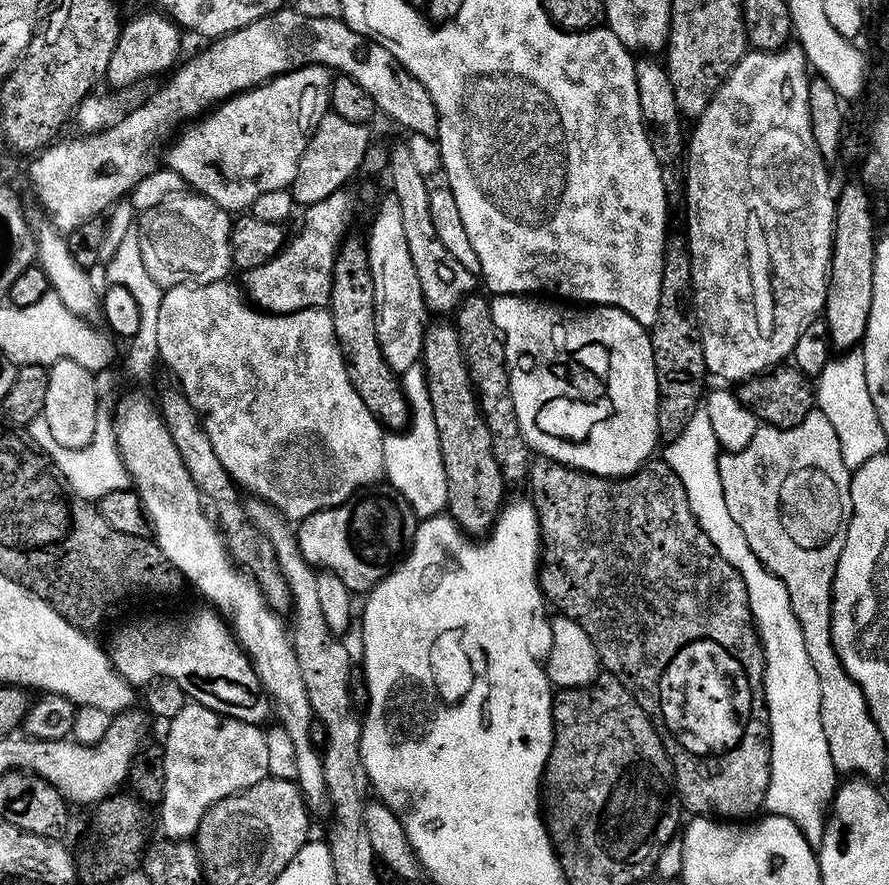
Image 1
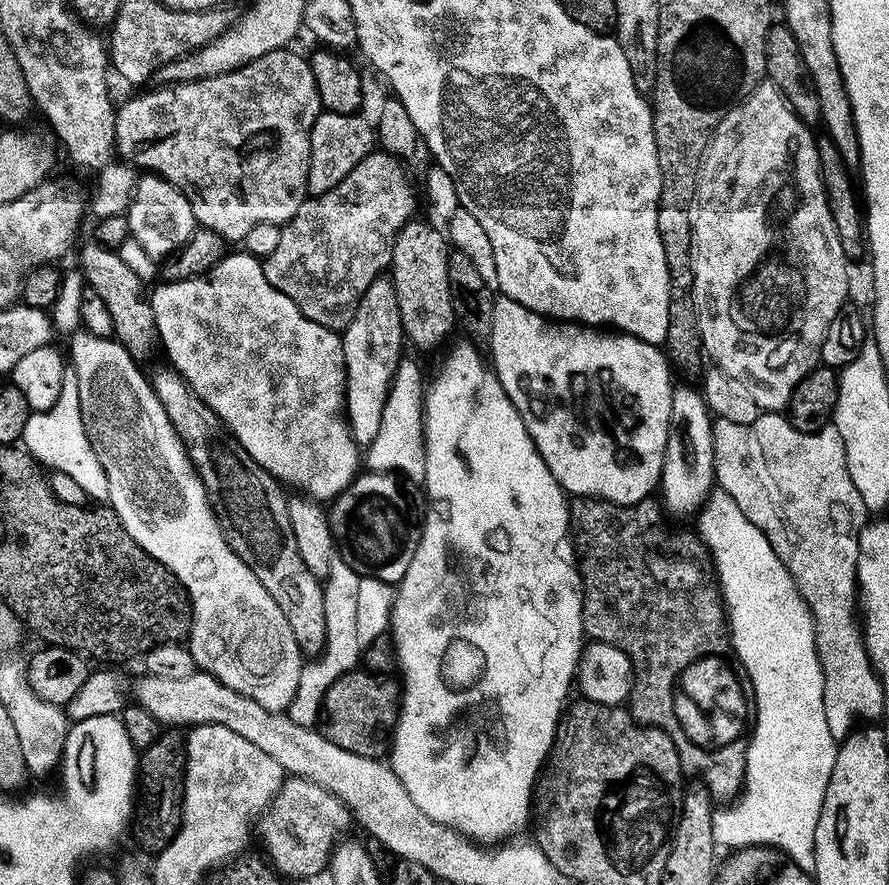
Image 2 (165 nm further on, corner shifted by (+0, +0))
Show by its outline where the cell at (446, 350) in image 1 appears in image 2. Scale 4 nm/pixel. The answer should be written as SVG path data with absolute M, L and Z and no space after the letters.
M409 219L401 226L392 242L390 281L396 292L397 310L401 316L403 335L416 348L436 348L452 332L457 323L452 305L454 286L448 277L449 241L445 233L427 219Z

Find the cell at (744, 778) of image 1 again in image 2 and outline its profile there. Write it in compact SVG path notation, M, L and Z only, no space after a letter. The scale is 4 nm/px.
M582 496L573 499L568 505L568 527L572 533L572 546L576 553L576 563L580 570L580 587L584 594L582 602L582 626L584 627L584 635L589 641L609 644L618 650L622 650L622 654L626 654L626 658L632 667L632 688L628 691L628 699L626 707L632 713L637 724L647 724L654 728L661 728L668 735L670 742L674 742L674 746L680 755L680 767L685 773L688 772L699 783L703 784L708 795L716 802L728 802L739 793L744 787L744 752L748 749L748 744L742 746L730 746L726 748L722 754L718 754L718 760L712 760L712 756L700 752L698 748L690 746L680 730L678 724L672 716L672 708L670 708L670 680L674 676L674 672L686 664L692 656L706 652L706 650L724 650L726 654L734 654L732 651L732 641L728 634L728 625L726 623L726 613L724 611L724 599L720 597L720 586L716 583L716 573L712 566L712 557L708 555L708 547L704 545L704 541L700 539L695 531L692 532L667 532L664 524L660 521L660 512L662 513L662 504L659 499L649 498L640 500L636 504L611 504L609 500L597 500L595 496Z

